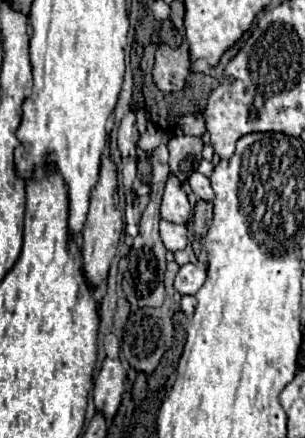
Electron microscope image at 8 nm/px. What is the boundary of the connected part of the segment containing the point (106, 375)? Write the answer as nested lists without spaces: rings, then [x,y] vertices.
[[[106,356],[102,370],[94,382],[94,404],[96,410],[102,410],[106,418],[112,418],[120,406],[124,392],[124,370],[118,358]]]

